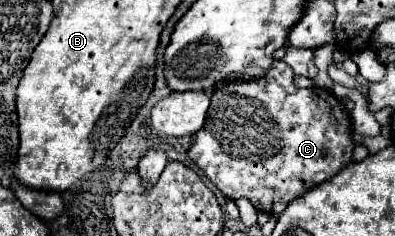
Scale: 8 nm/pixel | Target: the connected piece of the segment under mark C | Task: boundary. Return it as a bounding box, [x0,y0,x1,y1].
[188,68,352,216]

